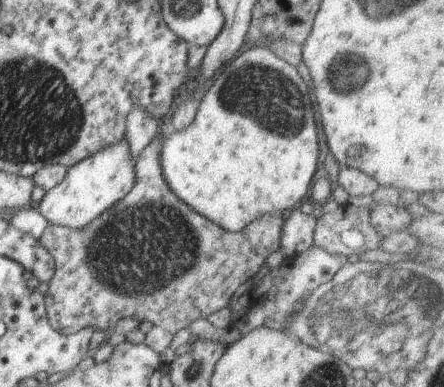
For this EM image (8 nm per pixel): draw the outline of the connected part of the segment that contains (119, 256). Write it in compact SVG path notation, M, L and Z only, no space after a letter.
M163 120L157 137L136 159L133 165L135 183L121 201L80 230L48 224L42 233L42 245L55 259L55 273L44 297L49 323L56 332L77 334L85 332L88 327L105 332L115 327L119 320L132 317L167 328L174 335L197 319L207 318L228 307L236 290L265 268L272 251L278 252L281 248L281 230L284 227L281 217L265 214L251 222L242 233L228 232L178 199L165 183L159 163L161 141L169 130L169 120Z

